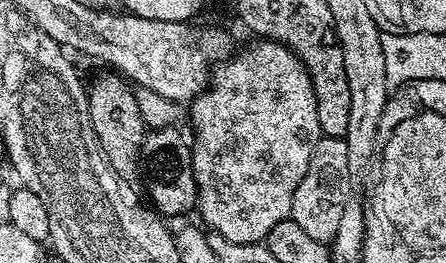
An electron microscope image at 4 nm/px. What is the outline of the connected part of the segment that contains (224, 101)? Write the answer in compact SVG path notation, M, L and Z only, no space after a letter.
M254 40L247 50L240 54L231 53L225 60L219 61L212 70L212 84L189 103L190 122L194 125L194 138L192 137L192 164L198 185L197 213L202 213L202 218L211 227L213 233L224 236L232 244L261 243L280 224L280 220L290 217L292 196L296 196L296 188L300 188L300 180L304 180L304 172L308 172L308 160L312 160L312 148L324 136L320 128L320 119L316 117L316 92L312 80L306 71L306 65L300 61L289 48L280 42L269 40Z

